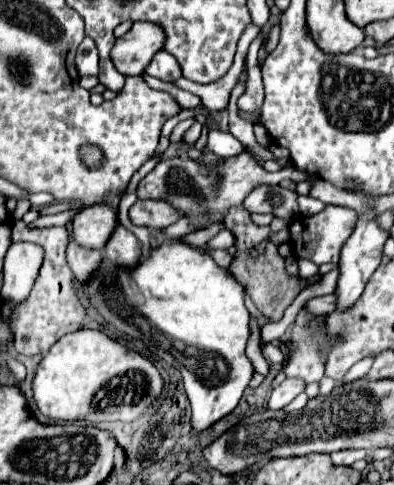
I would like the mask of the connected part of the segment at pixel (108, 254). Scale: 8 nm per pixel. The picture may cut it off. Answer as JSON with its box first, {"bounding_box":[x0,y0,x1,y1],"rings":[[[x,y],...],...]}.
{"bounding_box":[102,222,140,270],"rings":[[[118,222],[110,240],[106,242],[102,254],[104,254],[106,260],[114,262],[116,266],[120,264],[120,268],[132,270],[132,268],[138,266],[138,260],[140,260],[140,242],[132,232],[128,232]]]}

